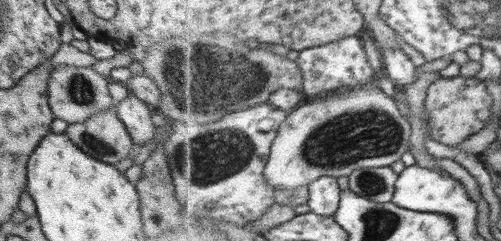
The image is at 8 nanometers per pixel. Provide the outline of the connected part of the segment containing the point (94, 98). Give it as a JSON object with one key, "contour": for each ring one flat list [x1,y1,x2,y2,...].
{"contour":[[59,64,48,75,47,101,54,117,66,121,68,124,79,123,90,118,97,111,115,107,111,96,107,92,108,78,95,72,90,67,74,67]]}

